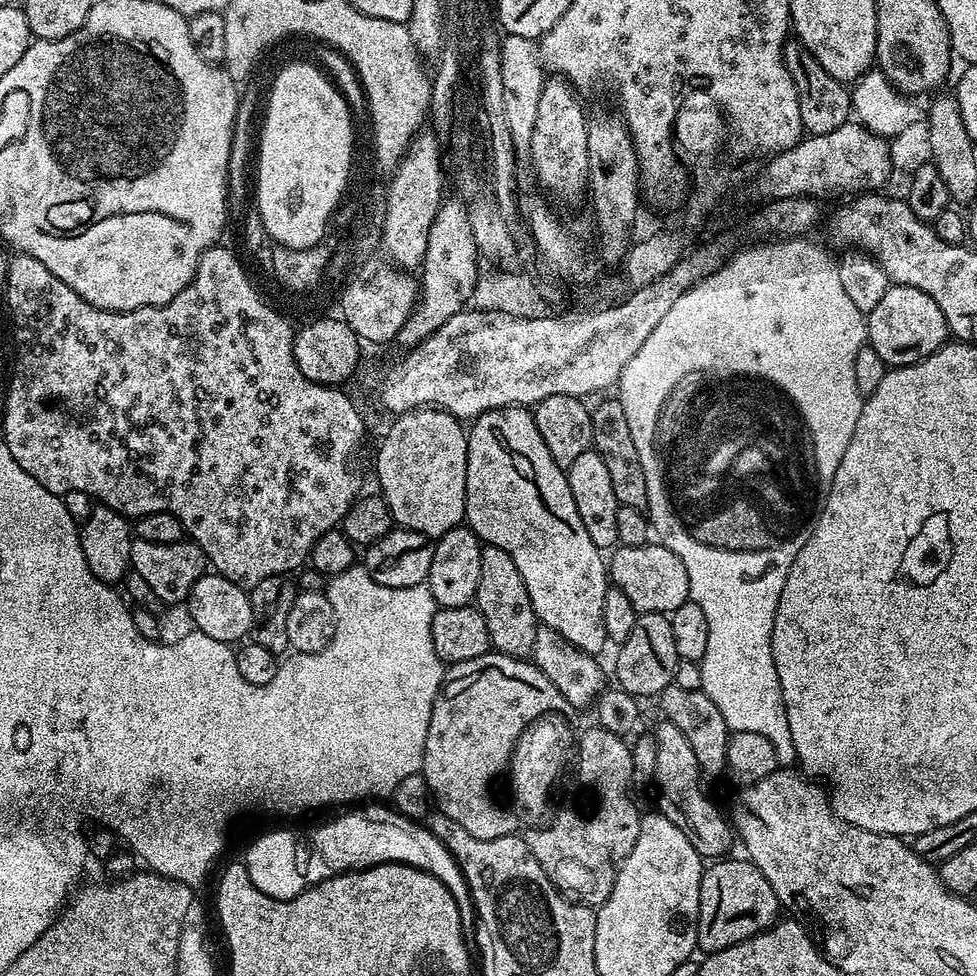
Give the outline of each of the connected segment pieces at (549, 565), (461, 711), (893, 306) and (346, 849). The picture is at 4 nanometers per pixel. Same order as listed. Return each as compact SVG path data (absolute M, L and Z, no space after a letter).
M527 407L499 408L482 413L471 421L468 434L468 465L466 466L466 494L464 495L464 520L475 536L484 544L498 546L498 550L506 550L510 558L514 558L514 566L518 566L518 574L522 574L522 582L526 582L526 594L530 594L530 602L536 611L536 619L543 627L554 630L566 642L570 642L578 650L600 654L604 644L609 643L606 626L602 626L602 598L606 598L606 590L610 586L610 577L606 560L601 549L590 542L590 534L586 534L586 526L582 526L582 518L578 518L578 506L574 506L574 494L570 494L570 486L565 469L550 458L550 450L546 450L546 442L542 442L542 434L538 434L538 426L534 422L532 412Z
M490 650L486 654L482 654L478 658L470 658L470 662L458 662L451 665L446 672L447 679L445 679L440 693L436 695L436 701L432 707L430 714L430 726L426 730L426 750L424 751L424 767L422 775L426 778L428 783L428 791L431 799L434 801L435 807L442 814L446 814L446 818L454 818L454 822L458 822L458 826L462 826L462 830L466 830L474 838L482 838L489 840L490 838L502 838L503 836L513 835L514 817L507 807L504 808L496 801L496 779L500 775L505 775L506 769L509 767L512 759L512 752L515 750L516 743L520 735L528 728L532 727L541 718L547 717L547 712L557 712L555 714L561 721L569 726L575 726L582 716L581 709L570 706L570 702L566 702L566 698L562 698L562 694L558 690L558 686L554 686L554 682L550 682L550 678L546 678L546 674L542 674L542 670L536 667L535 664L529 662L527 659L518 656L507 656L501 652Z
M892 284L882 294L882 302L867 313L867 343L884 359L885 365L916 364L934 354L949 339L948 323L938 310L938 302L930 298L930 294L922 294L914 286Z
M368 802L363 806L349 807L347 810L341 811L344 812L341 816L336 816L333 820L318 825L312 832L313 845L311 844L311 847L314 852L314 847L316 847L316 852L324 859L325 866L332 868L328 870L336 874L355 872L361 868L373 868L375 864L408 864L412 868L421 868L423 872L429 872L434 878L438 878L438 882L442 882L442 886L446 886L446 890L450 890L450 894L458 906L460 925L464 928L465 933L472 934L472 931L477 931L478 917L476 905L472 903L472 891L468 888L464 871L456 864L455 858L446 850L446 846L442 846L442 842L438 838L434 838L434 834L423 823L402 815L401 812L396 811L395 807L383 808L380 804L383 803Z

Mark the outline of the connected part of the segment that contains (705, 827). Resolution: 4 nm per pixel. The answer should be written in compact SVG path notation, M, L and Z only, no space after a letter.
M665 719L659 723L656 728L656 788L660 791L661 802L665 804L662 808L664 815L676 822L702 858L727 857L731 853L728 851L732 848L732 840L734 844L734 829L729 817L725 813L723 816L700 789L702 773L698 758L694 758L694 749L682 730Z

